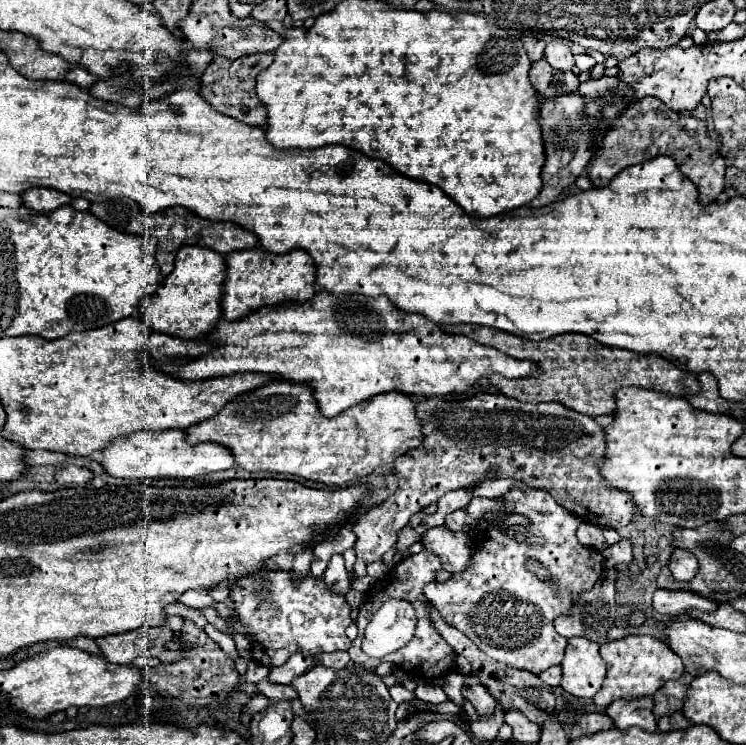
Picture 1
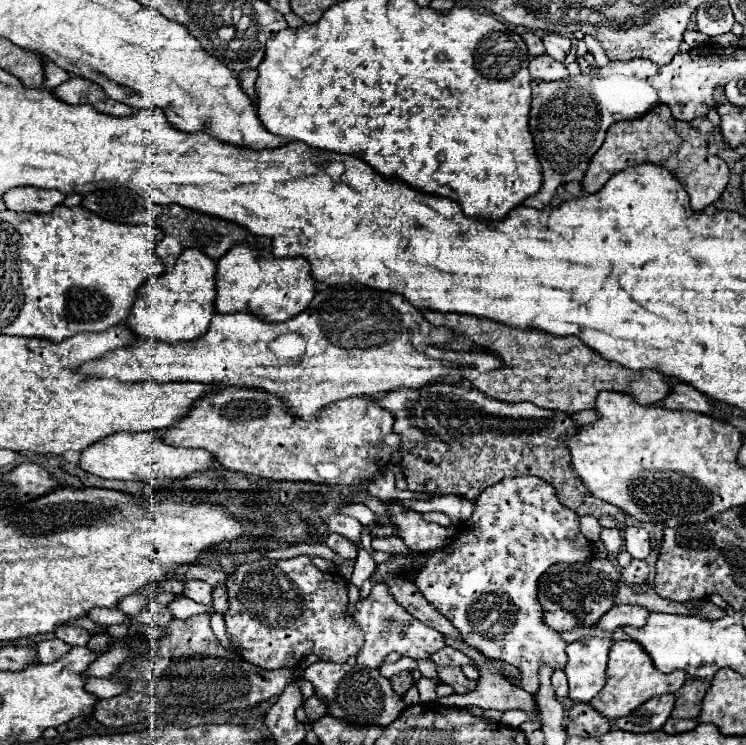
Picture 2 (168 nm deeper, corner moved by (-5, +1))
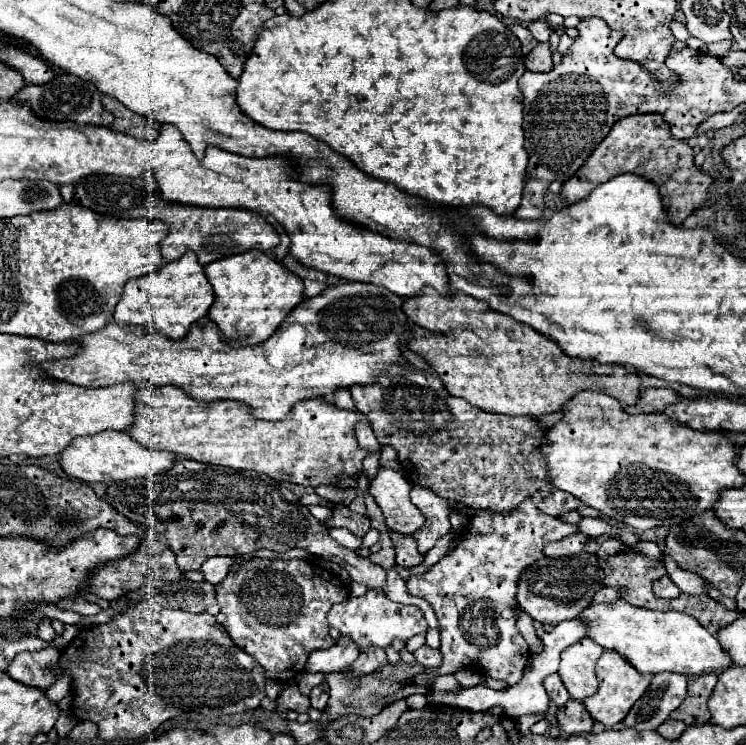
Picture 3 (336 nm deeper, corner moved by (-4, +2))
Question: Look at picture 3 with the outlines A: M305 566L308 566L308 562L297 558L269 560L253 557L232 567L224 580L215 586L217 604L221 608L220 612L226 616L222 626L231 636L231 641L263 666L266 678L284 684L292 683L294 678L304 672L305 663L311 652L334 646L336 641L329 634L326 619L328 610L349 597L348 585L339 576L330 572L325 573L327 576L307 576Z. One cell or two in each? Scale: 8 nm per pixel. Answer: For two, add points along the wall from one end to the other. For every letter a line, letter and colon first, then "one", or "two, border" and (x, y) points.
A: one

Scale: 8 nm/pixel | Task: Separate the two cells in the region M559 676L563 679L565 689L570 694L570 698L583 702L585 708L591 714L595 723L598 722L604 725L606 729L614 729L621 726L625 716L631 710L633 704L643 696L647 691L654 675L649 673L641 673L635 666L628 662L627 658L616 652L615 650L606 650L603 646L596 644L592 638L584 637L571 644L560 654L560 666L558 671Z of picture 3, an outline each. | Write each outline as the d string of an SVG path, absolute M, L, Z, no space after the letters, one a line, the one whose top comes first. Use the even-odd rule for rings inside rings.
M588 637L581 638L562 650L558 674L563 679L570 698L583 702L597 692L595 668L605 650Z
M605 650L599 658L596 668L598 690L594 696L590 696L583 704L591 714L595 723L604 725L606 729L614 729L621 726L625 716L631 710L633 704L647 691L654 675L641 673L635 666L628 662L627 658L615 650Z

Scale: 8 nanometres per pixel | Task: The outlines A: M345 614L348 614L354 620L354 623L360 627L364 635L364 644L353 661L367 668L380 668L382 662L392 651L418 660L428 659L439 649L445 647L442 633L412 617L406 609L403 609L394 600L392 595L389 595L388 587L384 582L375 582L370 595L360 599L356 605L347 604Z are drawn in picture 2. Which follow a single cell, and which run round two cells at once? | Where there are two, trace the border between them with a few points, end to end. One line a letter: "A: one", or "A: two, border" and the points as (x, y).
A: one

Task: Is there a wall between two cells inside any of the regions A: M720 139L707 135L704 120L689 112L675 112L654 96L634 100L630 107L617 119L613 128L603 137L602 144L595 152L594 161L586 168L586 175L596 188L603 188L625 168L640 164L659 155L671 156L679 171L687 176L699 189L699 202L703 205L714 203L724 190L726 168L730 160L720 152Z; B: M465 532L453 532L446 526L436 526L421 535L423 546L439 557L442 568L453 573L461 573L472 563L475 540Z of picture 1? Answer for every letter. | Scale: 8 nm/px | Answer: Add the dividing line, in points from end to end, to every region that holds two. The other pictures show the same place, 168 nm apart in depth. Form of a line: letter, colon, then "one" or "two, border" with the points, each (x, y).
A: one
B: one

